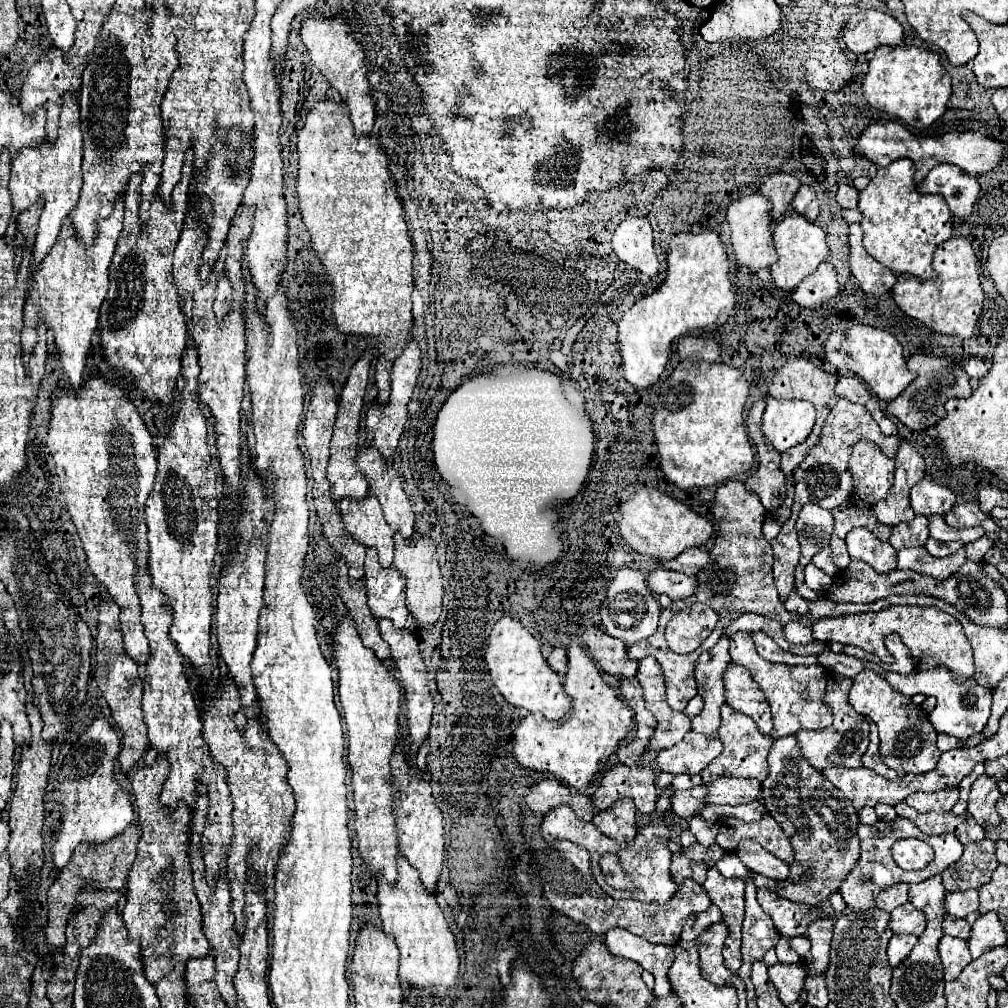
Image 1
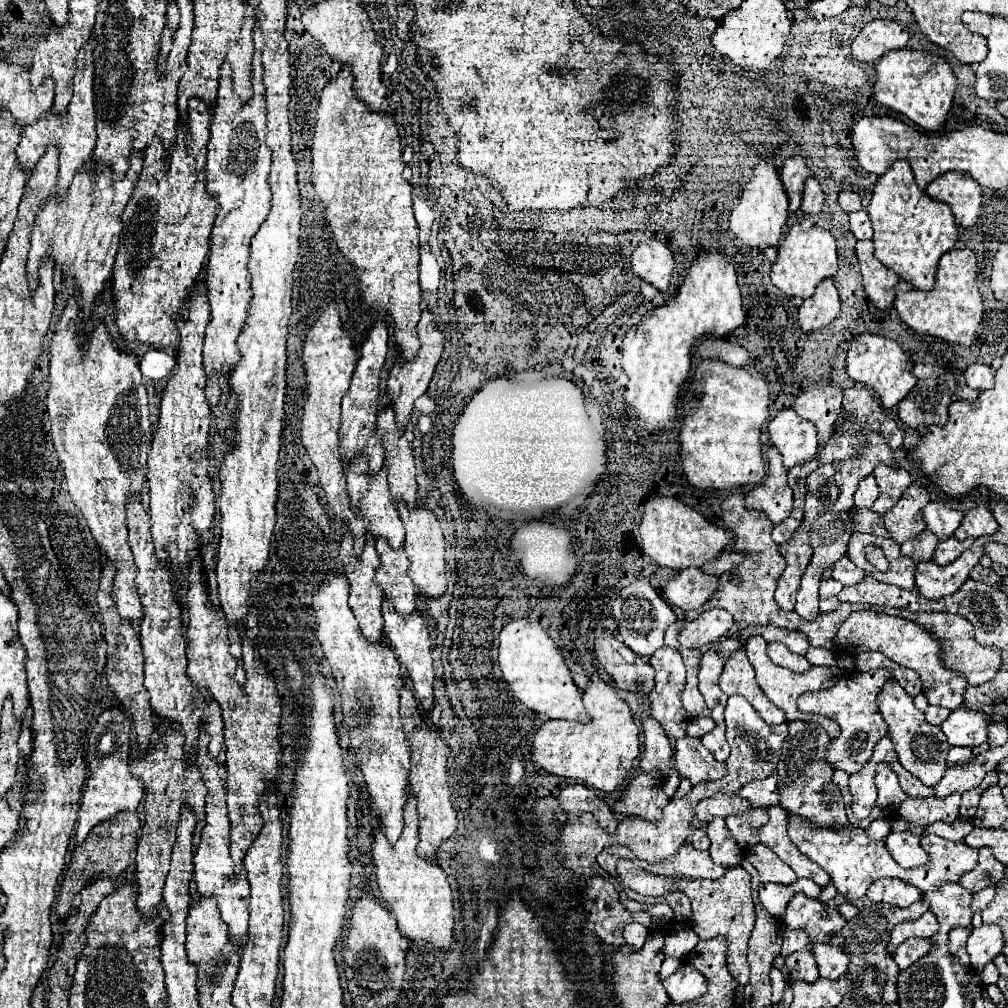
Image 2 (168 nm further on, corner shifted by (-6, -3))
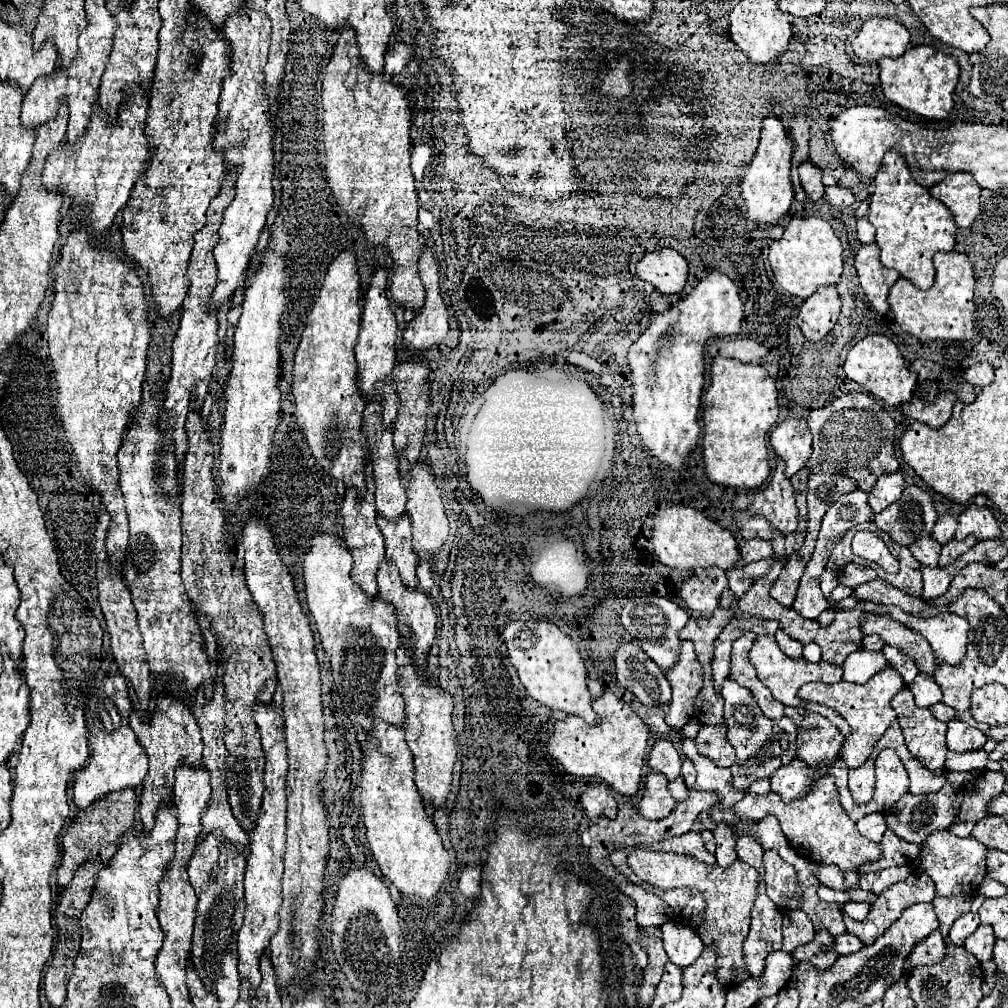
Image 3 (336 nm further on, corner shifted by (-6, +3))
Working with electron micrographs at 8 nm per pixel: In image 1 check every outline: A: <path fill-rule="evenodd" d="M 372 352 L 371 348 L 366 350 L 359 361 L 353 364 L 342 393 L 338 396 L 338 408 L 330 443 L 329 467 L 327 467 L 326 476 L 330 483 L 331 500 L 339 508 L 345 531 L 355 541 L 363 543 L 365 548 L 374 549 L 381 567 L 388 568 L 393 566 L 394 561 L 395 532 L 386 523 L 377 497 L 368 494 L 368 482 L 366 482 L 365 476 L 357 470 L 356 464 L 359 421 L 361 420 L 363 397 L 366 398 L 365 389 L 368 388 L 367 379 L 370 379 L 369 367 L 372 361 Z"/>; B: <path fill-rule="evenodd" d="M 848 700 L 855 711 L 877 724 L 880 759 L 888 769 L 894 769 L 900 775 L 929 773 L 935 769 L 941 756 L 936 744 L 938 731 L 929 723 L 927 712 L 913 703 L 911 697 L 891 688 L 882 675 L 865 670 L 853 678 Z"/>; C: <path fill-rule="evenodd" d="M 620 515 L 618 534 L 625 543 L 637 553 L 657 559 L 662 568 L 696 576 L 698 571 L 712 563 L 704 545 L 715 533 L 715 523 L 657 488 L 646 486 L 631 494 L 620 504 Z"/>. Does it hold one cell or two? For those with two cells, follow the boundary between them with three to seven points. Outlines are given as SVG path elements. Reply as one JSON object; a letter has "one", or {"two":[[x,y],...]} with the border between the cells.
{"A":{"two":[[367,493],[361,500],[344,498],[337,505]]},"B":"one","C":{"two":[[703,546],[690,546],[673,558],[661,562]]}}

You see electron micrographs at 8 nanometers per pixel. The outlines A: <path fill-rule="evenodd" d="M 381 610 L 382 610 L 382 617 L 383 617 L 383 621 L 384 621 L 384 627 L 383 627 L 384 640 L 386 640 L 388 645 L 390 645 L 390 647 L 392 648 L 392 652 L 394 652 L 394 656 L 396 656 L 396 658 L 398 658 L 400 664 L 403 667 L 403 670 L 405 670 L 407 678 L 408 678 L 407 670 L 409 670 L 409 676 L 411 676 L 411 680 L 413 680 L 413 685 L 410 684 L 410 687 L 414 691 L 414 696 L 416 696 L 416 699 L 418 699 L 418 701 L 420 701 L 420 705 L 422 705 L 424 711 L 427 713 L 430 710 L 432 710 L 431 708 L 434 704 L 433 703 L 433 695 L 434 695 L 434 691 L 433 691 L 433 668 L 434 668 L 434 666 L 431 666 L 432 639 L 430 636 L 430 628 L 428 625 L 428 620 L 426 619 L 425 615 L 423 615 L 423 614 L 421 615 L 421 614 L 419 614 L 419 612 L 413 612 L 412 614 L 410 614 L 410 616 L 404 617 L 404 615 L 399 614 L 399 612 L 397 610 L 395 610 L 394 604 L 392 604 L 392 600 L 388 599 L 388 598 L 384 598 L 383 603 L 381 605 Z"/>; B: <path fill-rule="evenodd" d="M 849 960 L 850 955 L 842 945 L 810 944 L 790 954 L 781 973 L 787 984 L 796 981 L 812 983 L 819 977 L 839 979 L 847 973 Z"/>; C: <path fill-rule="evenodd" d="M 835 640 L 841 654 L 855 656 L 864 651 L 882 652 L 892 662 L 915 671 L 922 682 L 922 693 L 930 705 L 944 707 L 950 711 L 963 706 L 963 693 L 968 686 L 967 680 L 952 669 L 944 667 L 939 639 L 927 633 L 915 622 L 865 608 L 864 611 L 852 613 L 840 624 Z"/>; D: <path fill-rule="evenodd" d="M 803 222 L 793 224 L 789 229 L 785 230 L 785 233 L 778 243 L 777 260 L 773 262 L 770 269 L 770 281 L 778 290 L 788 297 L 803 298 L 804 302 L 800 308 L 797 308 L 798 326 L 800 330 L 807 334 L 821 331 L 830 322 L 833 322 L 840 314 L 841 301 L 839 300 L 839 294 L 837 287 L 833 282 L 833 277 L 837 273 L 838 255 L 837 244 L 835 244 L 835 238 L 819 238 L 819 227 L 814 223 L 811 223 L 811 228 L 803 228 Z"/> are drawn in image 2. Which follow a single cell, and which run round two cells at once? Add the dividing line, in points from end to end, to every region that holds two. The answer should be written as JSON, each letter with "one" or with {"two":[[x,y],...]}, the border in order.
{"A":"one","B":{"two":[[812,945],[811,953],[817,964],[820,976]]},"C":"one","D":{"two":[[832,278],[825,278],[814,292],[804,299]]}}

